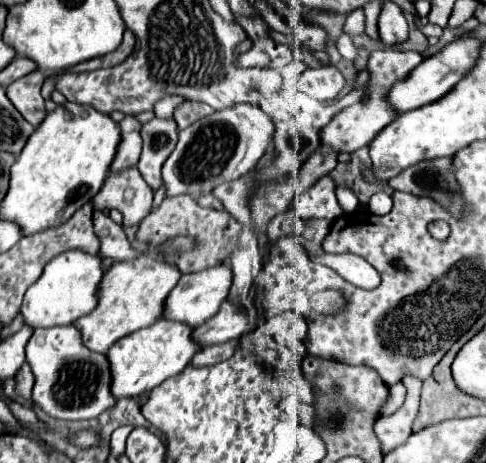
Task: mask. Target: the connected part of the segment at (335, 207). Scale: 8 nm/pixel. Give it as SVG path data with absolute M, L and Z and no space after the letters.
M321 176L317 184L303 194L303 212L299 214L305 214L305 220L325 218L329 222L343 214L335 198L335 182L329 176Z

